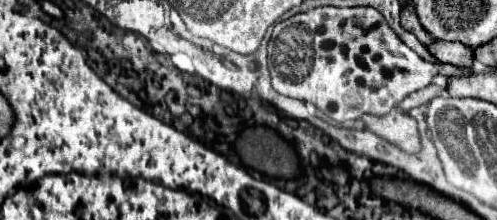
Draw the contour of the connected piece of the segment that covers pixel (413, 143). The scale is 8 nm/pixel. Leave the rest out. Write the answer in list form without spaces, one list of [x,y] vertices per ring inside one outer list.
[[[393,109],[387,115],[363,115],[361,121],[369,131],[385,139],[387,143],[399,147],[407,153],[419,153],[421,151],[421,139],[419,139],[419,127],[413,117],[407,113]]]

